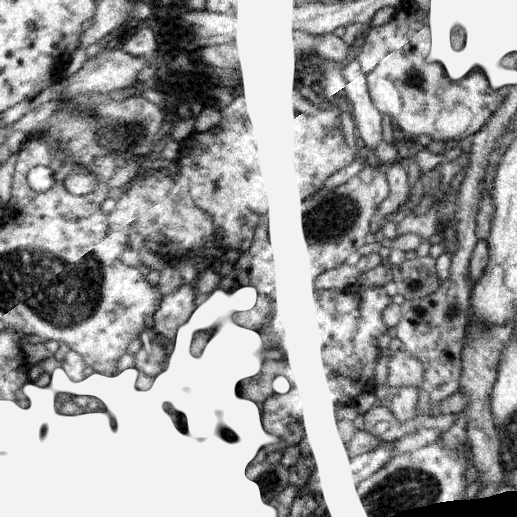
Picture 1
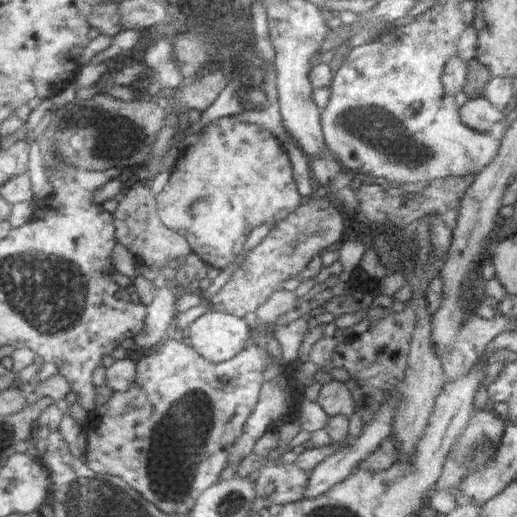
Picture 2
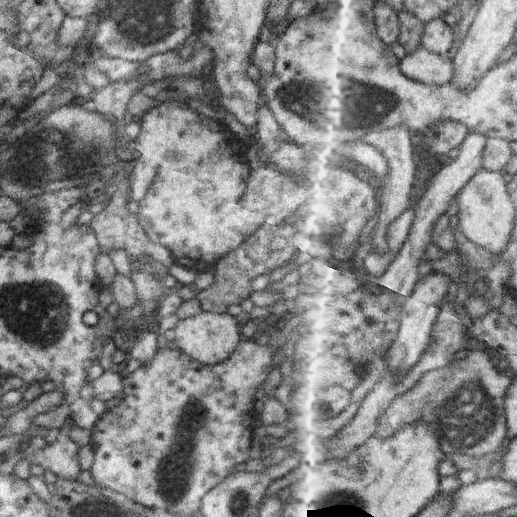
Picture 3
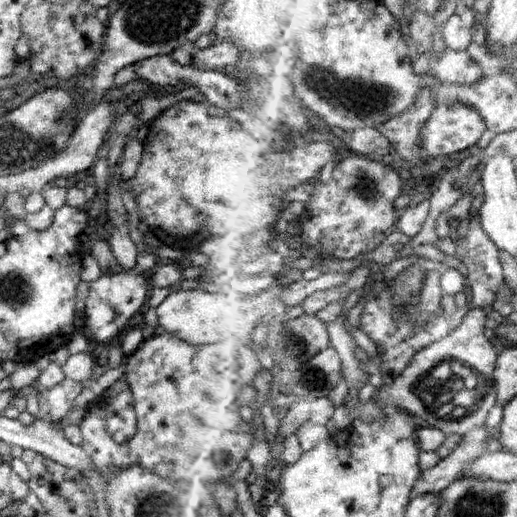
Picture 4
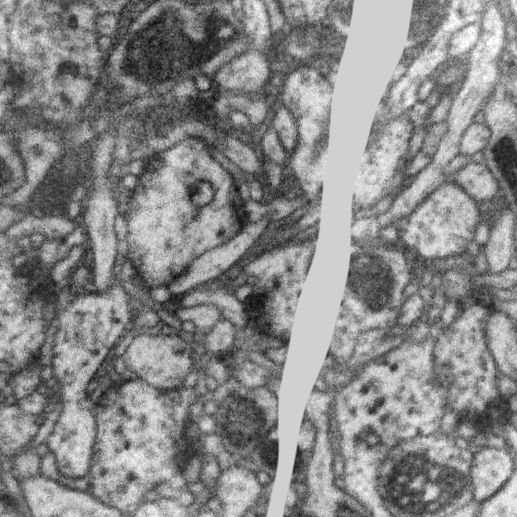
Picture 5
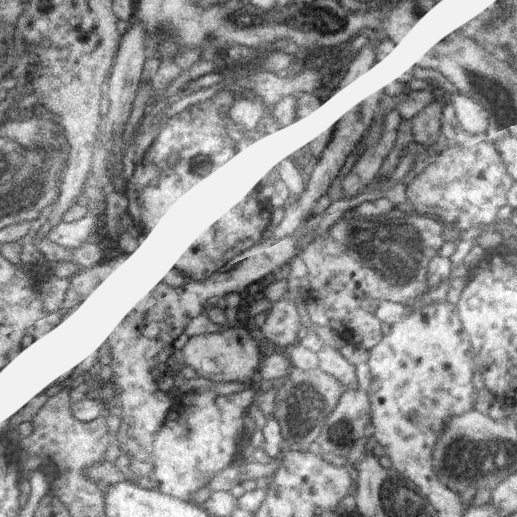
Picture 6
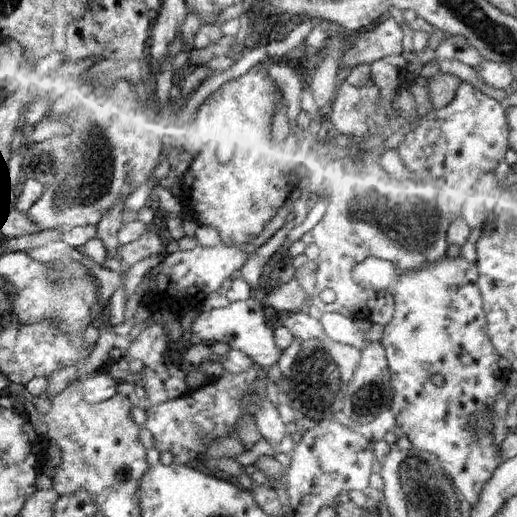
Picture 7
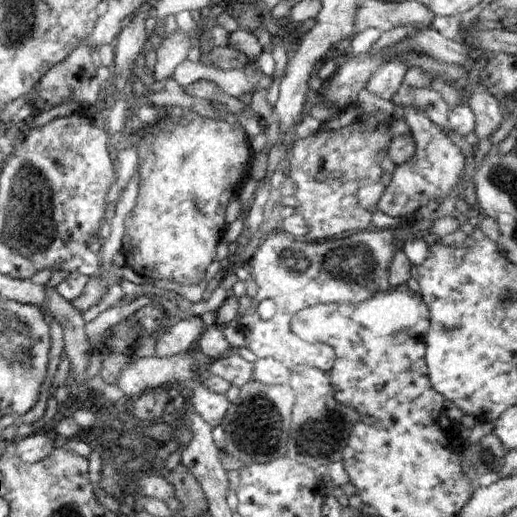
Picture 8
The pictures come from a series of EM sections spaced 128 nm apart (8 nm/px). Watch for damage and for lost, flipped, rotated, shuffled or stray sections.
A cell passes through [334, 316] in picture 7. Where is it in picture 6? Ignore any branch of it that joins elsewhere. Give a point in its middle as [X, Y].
[331, 361]

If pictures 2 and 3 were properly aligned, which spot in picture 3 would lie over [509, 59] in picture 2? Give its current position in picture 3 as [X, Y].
[449, 7]

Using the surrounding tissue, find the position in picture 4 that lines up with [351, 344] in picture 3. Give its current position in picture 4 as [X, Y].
[342, 320]

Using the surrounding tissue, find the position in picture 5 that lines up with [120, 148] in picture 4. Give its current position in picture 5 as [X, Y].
[115, 188]

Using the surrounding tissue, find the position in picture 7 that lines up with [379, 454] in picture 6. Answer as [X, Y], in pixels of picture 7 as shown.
[405, 428]

